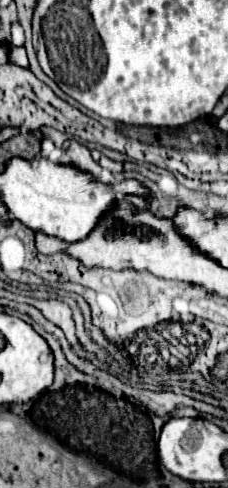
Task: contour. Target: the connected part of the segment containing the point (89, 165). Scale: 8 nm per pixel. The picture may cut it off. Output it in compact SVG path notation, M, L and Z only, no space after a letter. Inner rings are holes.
M69 139L63 143L63 155L59 159L61 165L73 165L81 171L91 173L93 177L101 177L101 167L91 159L91 153L87 147L77 143L75 139Z

